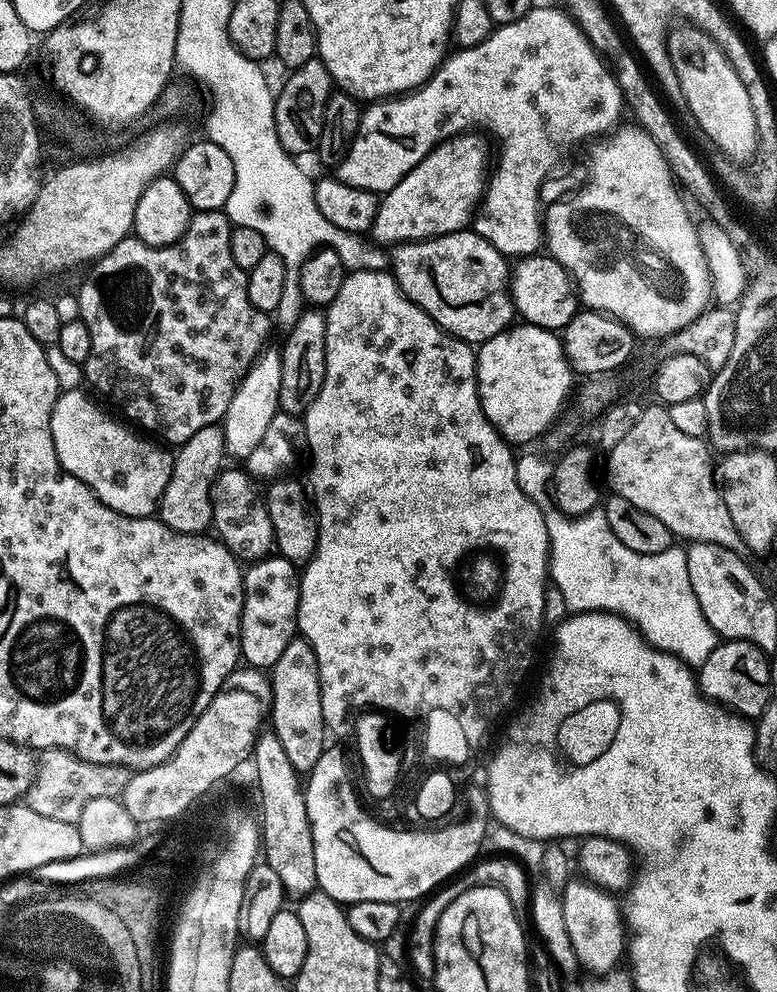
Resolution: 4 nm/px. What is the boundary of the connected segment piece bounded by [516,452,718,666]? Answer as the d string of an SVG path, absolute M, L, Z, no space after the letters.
M528 452L516 461L518 486L544 511L548 535L550 580L562 592L565 606L577 612L614 612L635 624L648 643L678 656L690 666L699 666L716 649L718 637L699 609L690 586L687 554L679 547L662 554L643 554L648 564L624 564L624 556L603 510L570 516L556 507L550 495L550 464Z

